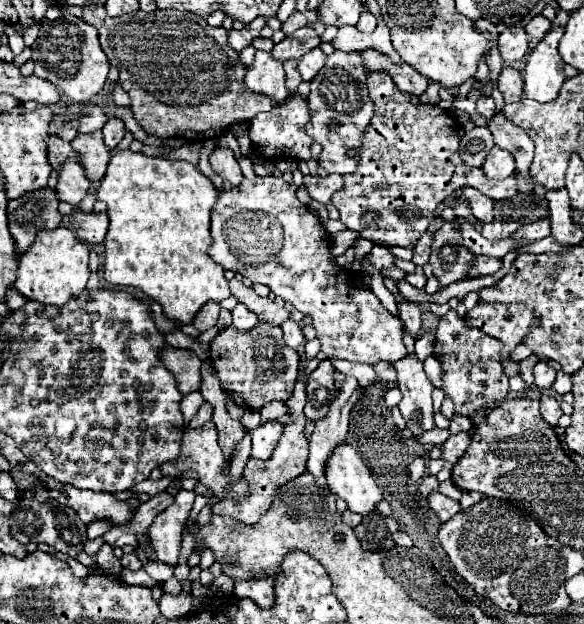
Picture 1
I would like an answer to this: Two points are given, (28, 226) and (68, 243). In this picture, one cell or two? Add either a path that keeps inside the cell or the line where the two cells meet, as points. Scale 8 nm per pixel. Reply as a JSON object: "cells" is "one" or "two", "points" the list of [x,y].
{"cells":"two","points":[[19,255],[22,255],[30,247],[30,244],[35,240],[35,235],[42,228],[54,229],[61,226]]}

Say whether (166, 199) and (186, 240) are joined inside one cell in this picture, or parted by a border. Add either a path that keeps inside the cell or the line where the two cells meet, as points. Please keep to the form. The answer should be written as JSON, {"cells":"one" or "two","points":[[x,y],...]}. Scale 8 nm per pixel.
{"cells":"one","points":[[175,221]]}

